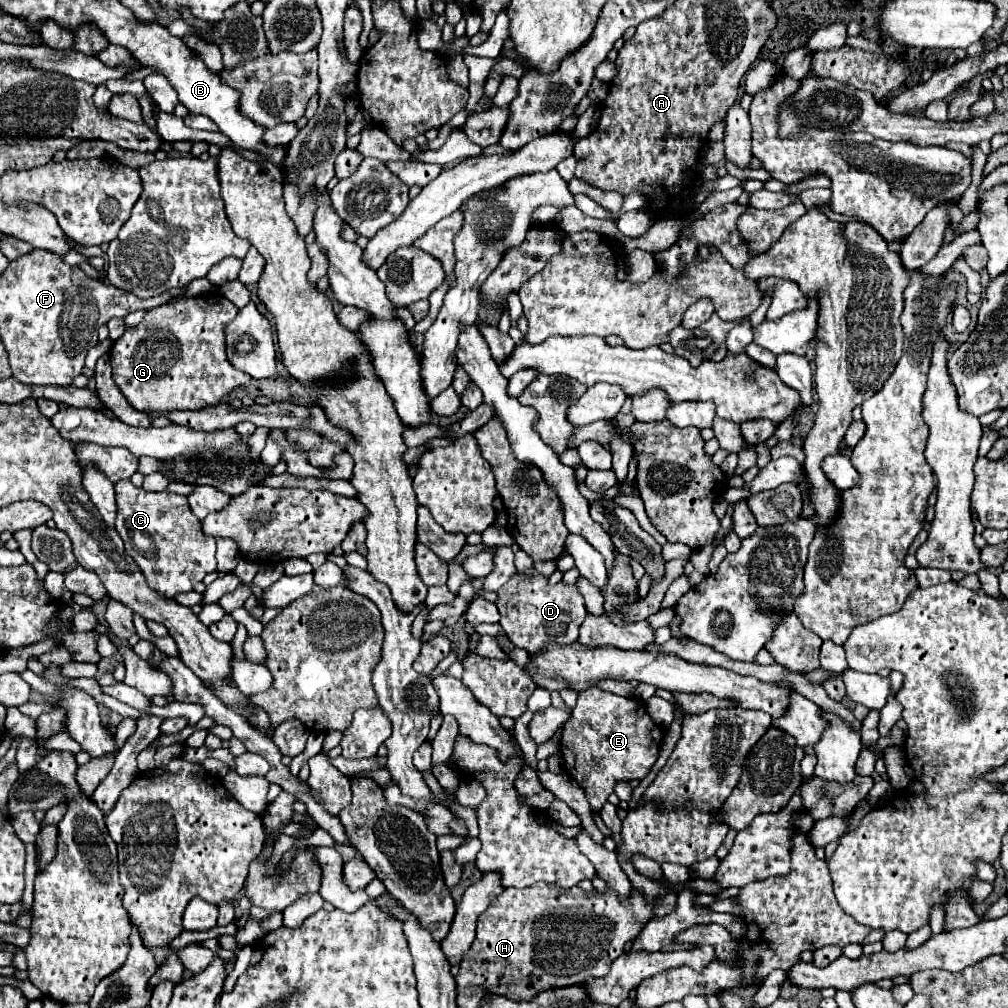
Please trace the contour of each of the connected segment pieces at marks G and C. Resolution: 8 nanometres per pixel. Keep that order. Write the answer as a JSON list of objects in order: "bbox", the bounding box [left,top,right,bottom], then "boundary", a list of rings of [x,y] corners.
[{"bbox":[111,291,253,413],"boundary":[[[211,291],[193,299],[159,305],[137,325],[127,329],[111,347],[113,381],[127,403],[145,413],[199,411],[221,403],[233,389],[253,381],[231,367],[225,351],[225,327],[239,309],[221,293]]]},{"bbox":[114,479,215,599],"boundary":[[[129,479],[117,483],[114,489],[119,507],[115,529],[125,543],[127,555],[131,555],[139,565],[151,589],[167,599],[175,599],[175,595],[183,591],[193,591],[195,583],[215,571],[215,539],[203,533],[201,521],[191,513],[189,499],[185,495],[171,491],[149,493],[133,487]]]}]

